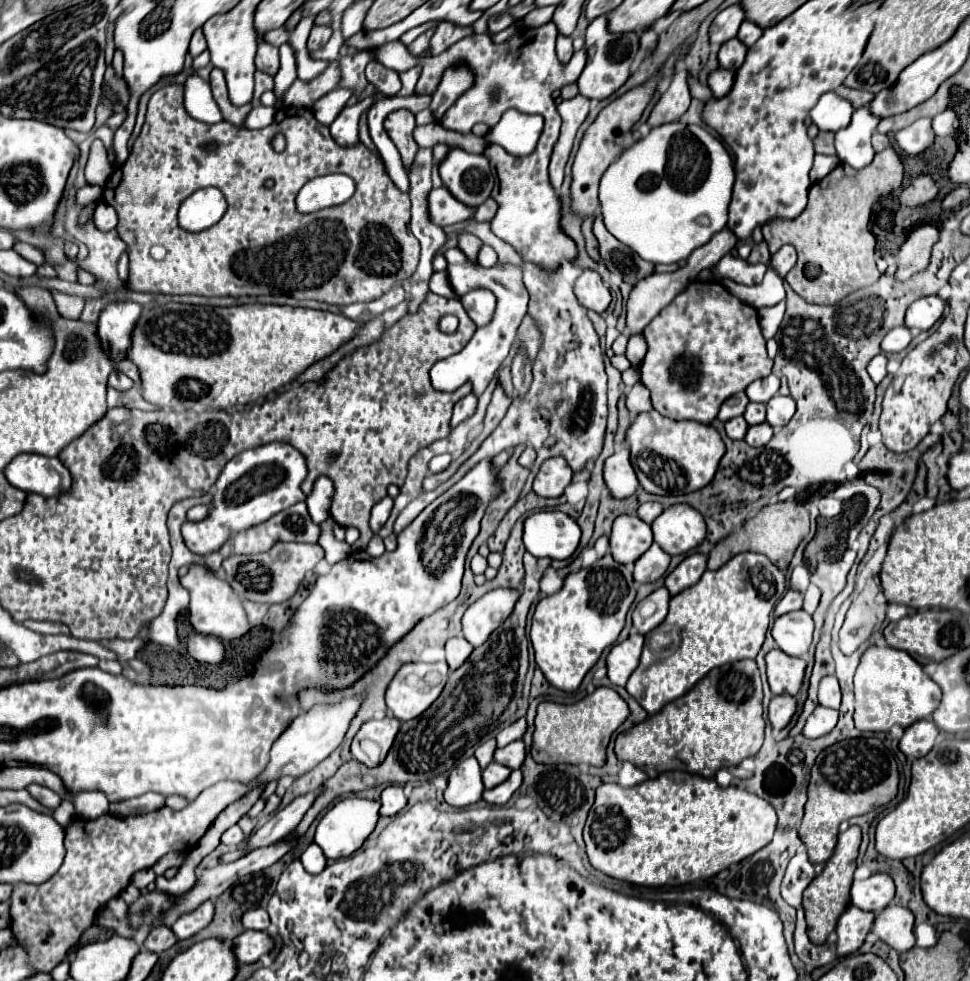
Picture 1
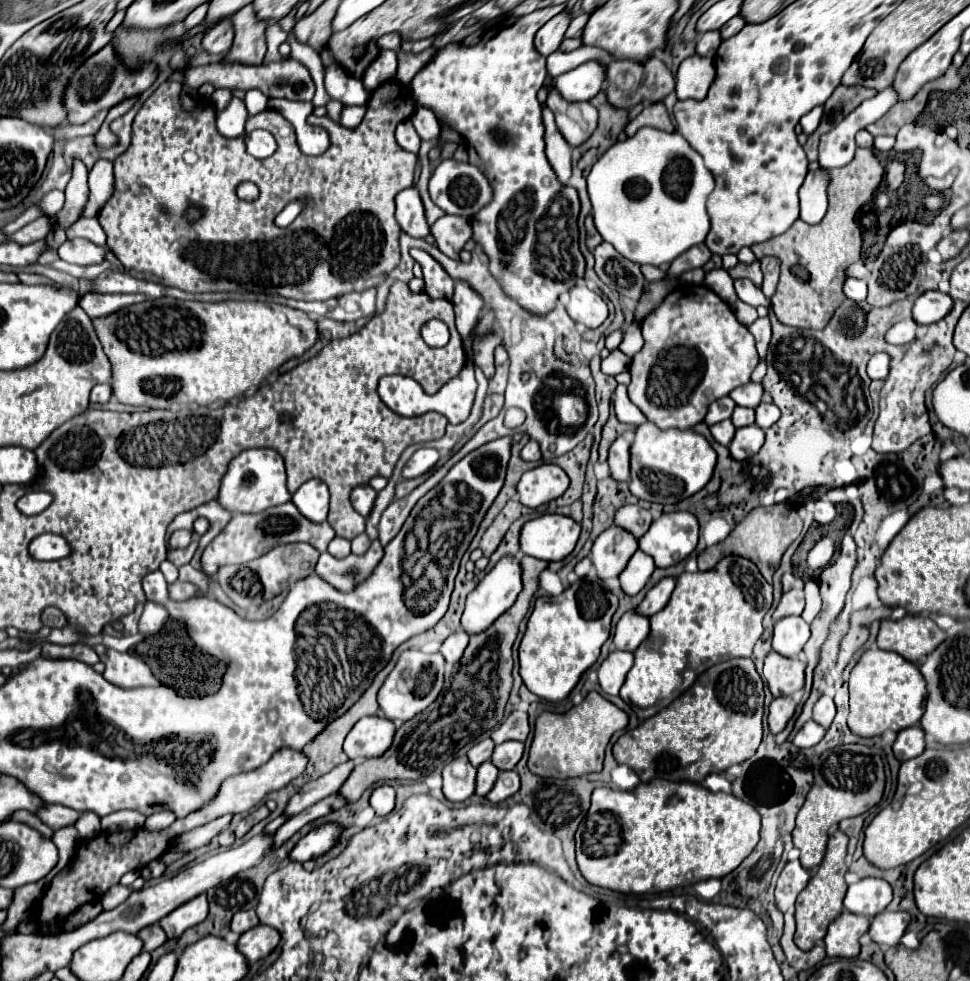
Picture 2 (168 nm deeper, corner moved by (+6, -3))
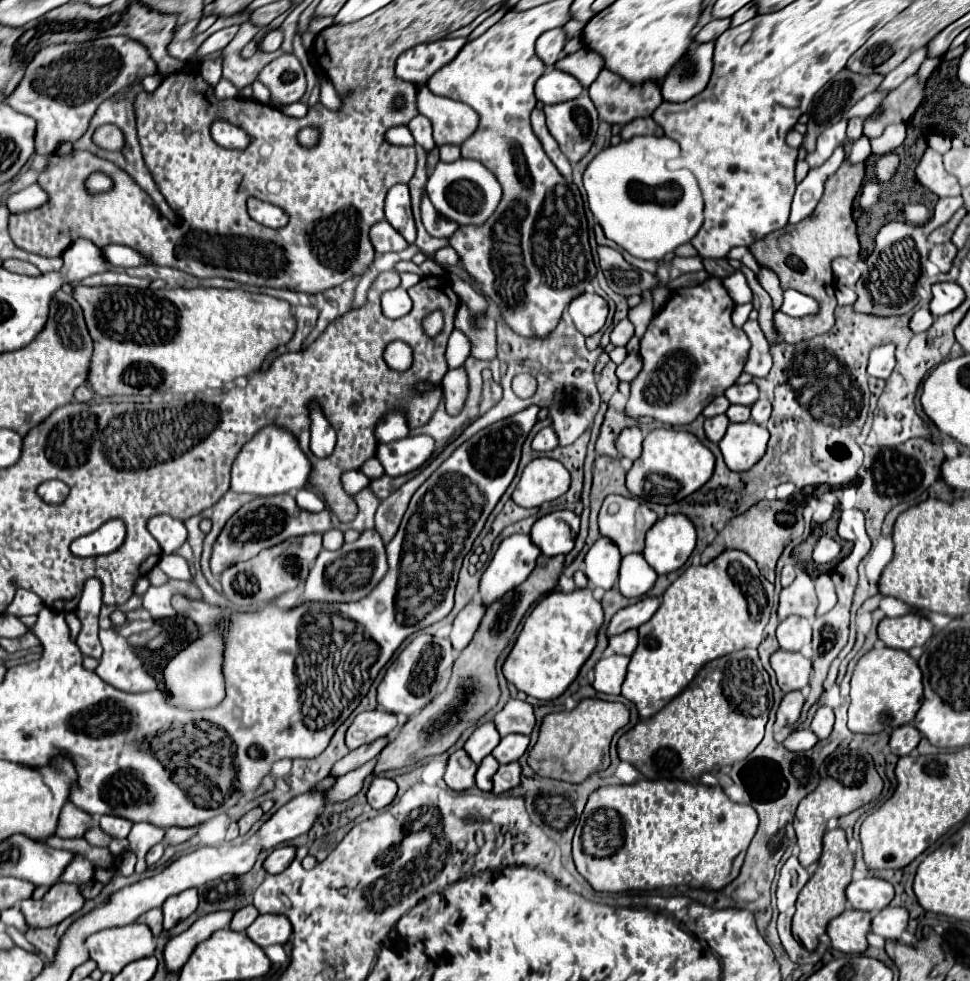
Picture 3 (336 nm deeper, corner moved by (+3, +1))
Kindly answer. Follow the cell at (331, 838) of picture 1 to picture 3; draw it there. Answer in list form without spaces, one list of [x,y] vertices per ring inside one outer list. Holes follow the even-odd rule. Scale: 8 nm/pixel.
[[[279,847],[279,849],[273,849],[267,859],[263,861],[263,869],[267,871],[267,875],[275,875],[275,873],[281,873],[287,869],[289,861],[295,857],[295,847]]]

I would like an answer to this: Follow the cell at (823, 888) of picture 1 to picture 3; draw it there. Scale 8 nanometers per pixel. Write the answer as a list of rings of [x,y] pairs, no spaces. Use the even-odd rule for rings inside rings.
[[[843,829],[827,831],[823,837],[823,853],[817,863],[817,871],[805,883],[797,899],[797,911],[793,915],[793,937],[797,937],[807,951],[815,951],[819,937],[825,933],[829,921],[845,911],[845,889],[851,883],[853,853],[847,847],[847,837]]]

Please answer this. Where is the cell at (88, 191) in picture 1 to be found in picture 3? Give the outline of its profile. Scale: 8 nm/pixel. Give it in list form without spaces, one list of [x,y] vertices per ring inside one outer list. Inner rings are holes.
[[[31,185],[23,191],[17,191],[13,195],[7,197],[7,207],[11,213],[23,213],[23,211],[29,211],[29,209],[35,209],[43,203],[47,203],[47,193],[39,187],[39,185]]]

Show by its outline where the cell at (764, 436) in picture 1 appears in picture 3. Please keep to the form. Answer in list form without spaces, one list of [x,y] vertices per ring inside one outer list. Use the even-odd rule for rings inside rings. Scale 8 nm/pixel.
[[[753,421],[731,423],[719,441],[719,449],[731,471],[747,471],[765,455],[767,441],[769,431]]]

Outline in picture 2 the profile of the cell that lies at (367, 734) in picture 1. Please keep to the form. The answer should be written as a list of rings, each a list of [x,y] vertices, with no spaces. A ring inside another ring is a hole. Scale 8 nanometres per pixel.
[[[364,717],[360,719],[352,731],[346,735],[344,753],[350,759],[372,759],[382,757],[392,743],[396,727],[390,719],[384,717]]]

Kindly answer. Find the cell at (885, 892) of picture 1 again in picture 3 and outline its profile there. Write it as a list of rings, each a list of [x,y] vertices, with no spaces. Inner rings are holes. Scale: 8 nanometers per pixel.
[[[877,877],[859,879],[847,887],[847,901],[851,903],[851,907],[869,913],[885,909],[891,903],[893,895],[895,895],[893,885]]]

